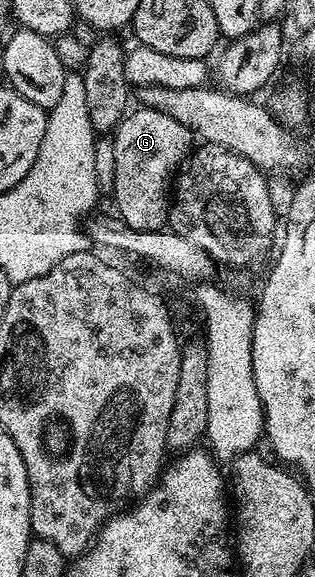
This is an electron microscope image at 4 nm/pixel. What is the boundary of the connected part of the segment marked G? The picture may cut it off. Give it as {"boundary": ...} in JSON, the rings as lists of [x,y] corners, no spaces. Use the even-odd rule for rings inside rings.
{"boundary":[[[143,106],[137,109],[125,115],[112,136],[114,186],[110,196],[116,199],[115,211],[126,226],[158,232],[167,225],[174,177],[193,151],[194,137],[189,128],[182,126],[182,122],[174,122],[170,114]]]}

